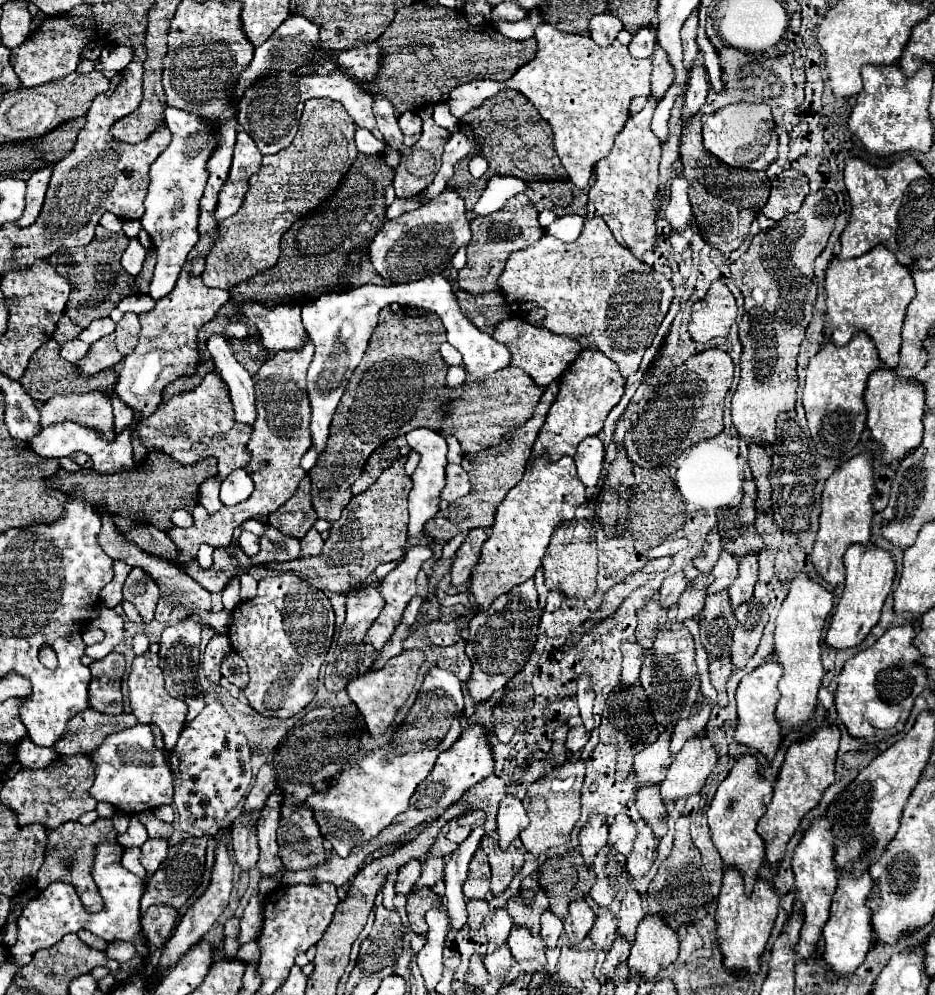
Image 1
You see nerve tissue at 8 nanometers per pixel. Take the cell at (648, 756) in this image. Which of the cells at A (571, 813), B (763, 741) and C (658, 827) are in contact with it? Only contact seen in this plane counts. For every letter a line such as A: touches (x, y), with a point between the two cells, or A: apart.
A: apart
B: apart
C: touches (648, 785)

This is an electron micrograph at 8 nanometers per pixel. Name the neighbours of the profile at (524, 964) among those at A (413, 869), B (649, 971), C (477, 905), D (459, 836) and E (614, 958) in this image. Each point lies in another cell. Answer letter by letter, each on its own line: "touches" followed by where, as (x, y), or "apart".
A: apart
B: apart
C: apart
D: apart
E: apart

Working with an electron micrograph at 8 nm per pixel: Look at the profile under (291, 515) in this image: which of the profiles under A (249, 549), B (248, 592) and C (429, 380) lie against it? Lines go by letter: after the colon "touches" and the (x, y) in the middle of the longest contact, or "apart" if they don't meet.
A: apart
B: apart
C: touches (311, 496)

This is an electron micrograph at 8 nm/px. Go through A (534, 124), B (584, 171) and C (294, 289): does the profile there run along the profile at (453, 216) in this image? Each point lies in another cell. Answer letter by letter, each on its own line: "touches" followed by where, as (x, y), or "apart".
A: touches (462, 196)
B: apart
C: touches (369, 258)

